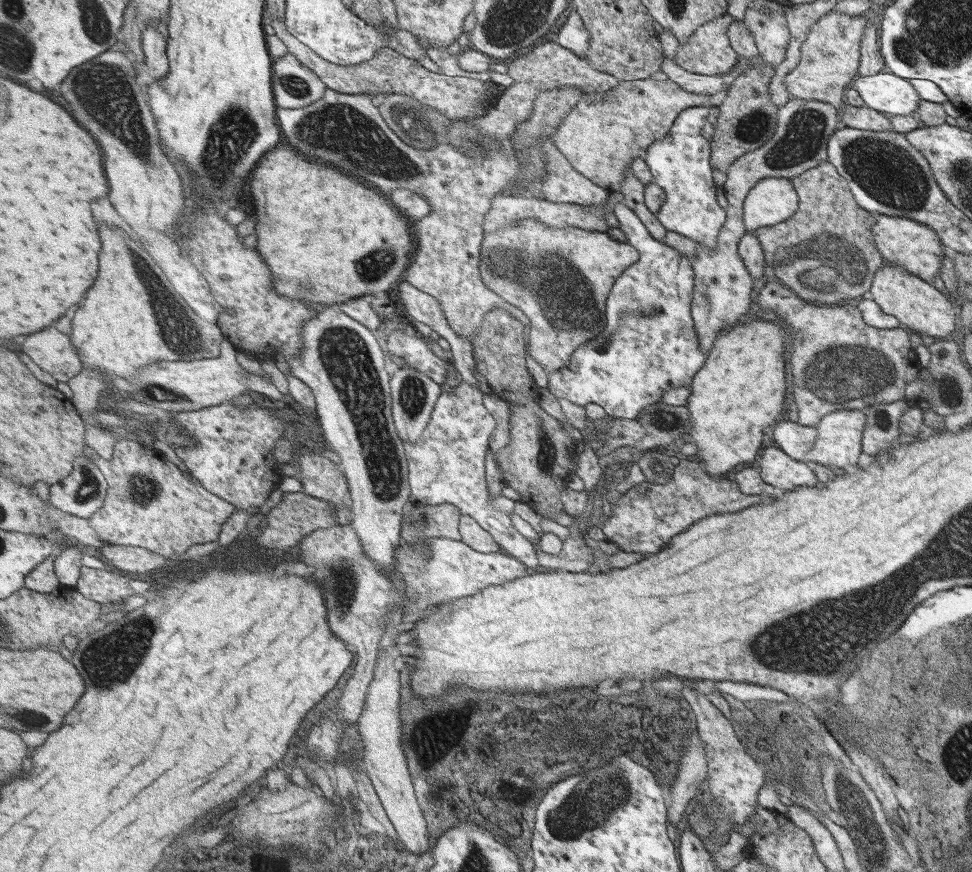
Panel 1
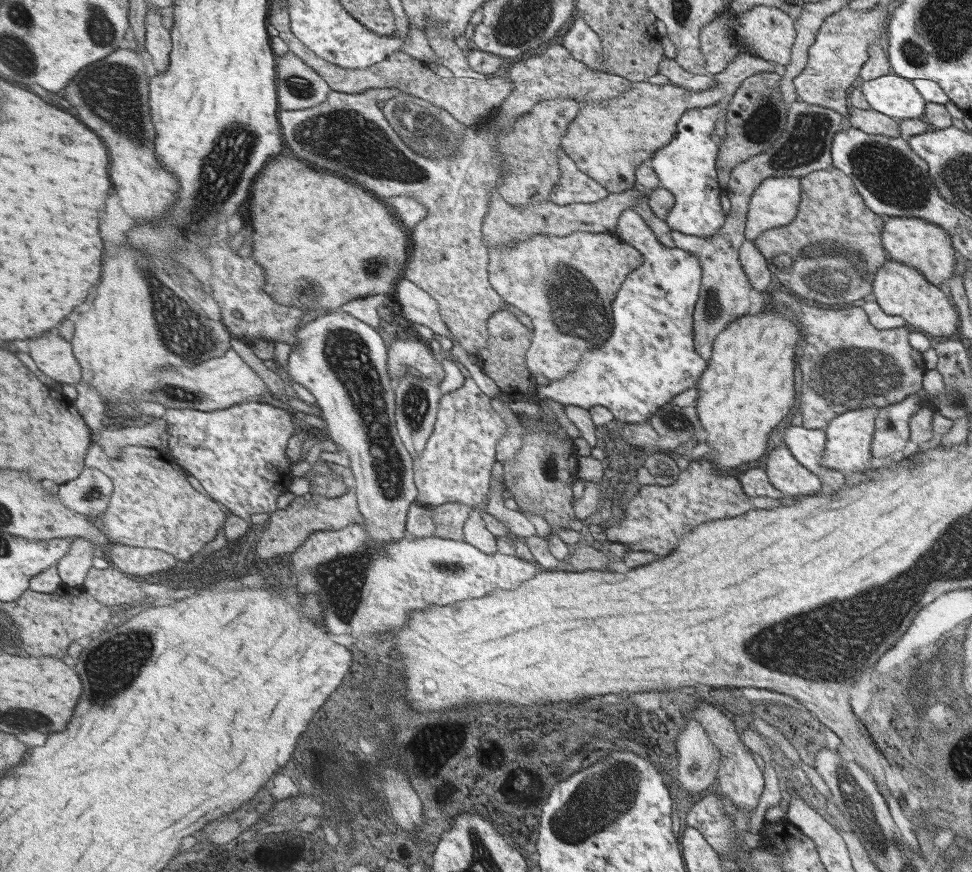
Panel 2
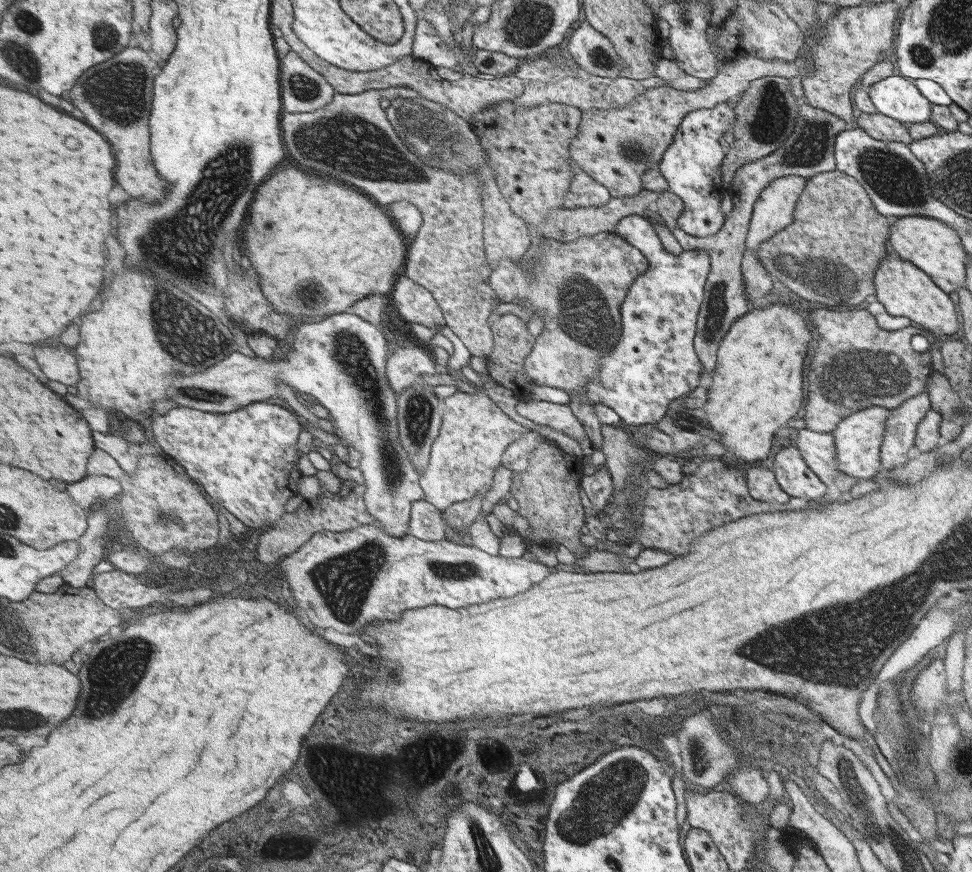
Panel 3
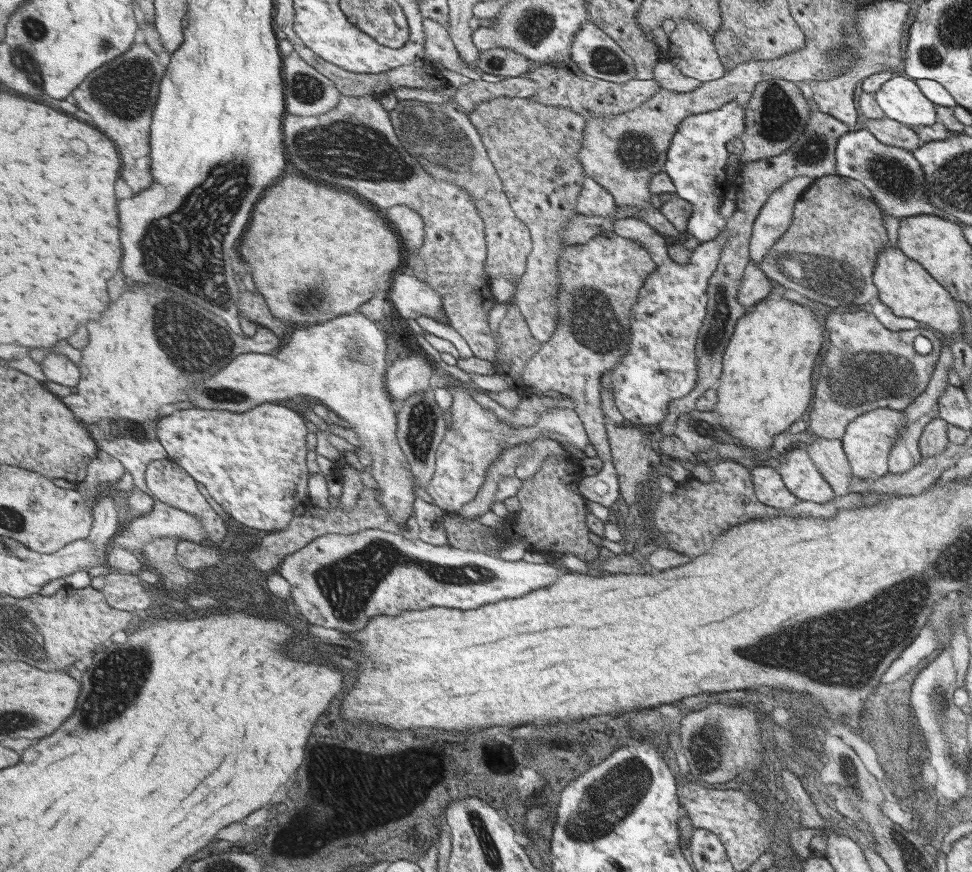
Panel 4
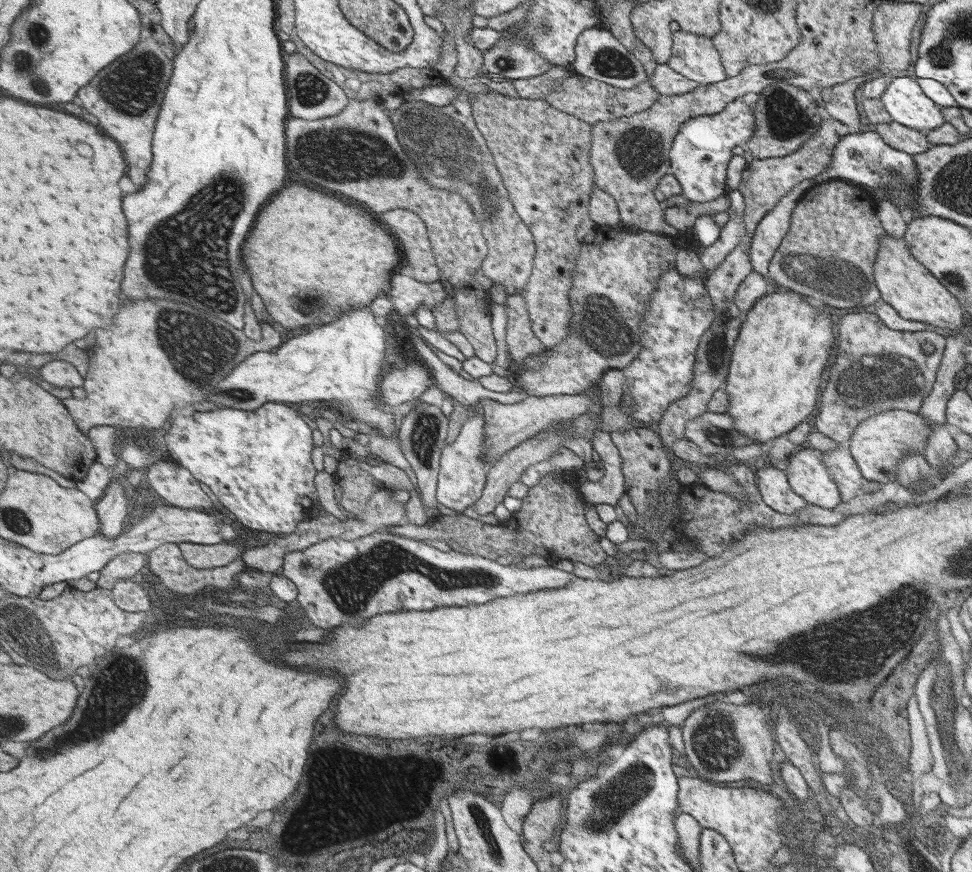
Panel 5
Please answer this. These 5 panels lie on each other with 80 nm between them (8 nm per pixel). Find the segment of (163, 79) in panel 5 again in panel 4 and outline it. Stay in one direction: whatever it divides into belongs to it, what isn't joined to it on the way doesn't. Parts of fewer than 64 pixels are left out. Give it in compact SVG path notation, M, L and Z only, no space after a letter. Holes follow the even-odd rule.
M135 43L123 56L101 68L99 74L93 72L87 82L79 86L77 92L73 92L79 108L89 112L95 118L95 124L117 142L117 148L123 156L123 178L135 192L143 192L153 184L150 136L160 84L166 72L167 66L159 62L159 54L155 54L149 44ZM151 88L153 94L145 94ZM135 102L139 102L139 112L131 112Z

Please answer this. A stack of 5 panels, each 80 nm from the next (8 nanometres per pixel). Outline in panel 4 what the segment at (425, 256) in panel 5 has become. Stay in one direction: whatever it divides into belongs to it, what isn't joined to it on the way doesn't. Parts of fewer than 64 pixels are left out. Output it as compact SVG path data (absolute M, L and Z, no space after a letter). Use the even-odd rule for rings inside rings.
M397 205L385 211L395 230L403 237L410 253L419 250L425 244L425 224L423 218L407 205Z

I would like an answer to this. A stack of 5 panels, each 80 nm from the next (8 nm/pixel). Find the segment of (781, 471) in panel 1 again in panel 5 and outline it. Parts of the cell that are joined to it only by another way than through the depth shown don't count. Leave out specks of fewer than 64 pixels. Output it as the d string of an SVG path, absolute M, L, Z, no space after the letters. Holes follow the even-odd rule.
M808 446L787 458L783 472L791 490L811 505L831 510L841 502L831 473L821 463L821 451Z

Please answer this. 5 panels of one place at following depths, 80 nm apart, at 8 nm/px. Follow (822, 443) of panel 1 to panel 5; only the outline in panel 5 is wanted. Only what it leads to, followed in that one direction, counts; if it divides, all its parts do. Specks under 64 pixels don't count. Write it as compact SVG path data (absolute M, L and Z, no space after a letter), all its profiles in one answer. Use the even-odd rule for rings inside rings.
M894 408L862 420L846 444L863 478L878 483L896 482L895 465L901 461L901 456L924 452L925 438L928 438L932 425L933 423L924 422L924 418L917 413Z

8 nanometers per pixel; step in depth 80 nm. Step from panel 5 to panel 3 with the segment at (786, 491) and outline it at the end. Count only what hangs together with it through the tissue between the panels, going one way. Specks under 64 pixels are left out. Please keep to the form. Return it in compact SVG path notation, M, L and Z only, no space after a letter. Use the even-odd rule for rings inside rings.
M752 466L745 471L747 489L755 500L763 502L776 502L788 506L790 496L777 484L775 475L771 470Z

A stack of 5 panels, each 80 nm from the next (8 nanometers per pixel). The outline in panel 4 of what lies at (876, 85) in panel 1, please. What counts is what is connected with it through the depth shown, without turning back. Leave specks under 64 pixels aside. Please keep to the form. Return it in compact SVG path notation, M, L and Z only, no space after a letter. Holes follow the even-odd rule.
M898 74L884 82L877 92L873 92L873 96L885 117L909 128L937 123L935 105L923 96L914 80L903 74Z

